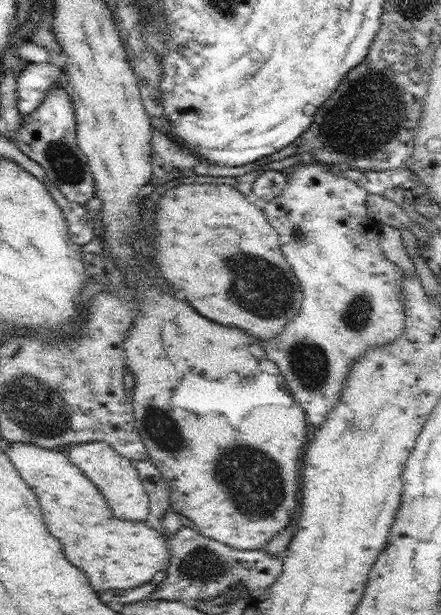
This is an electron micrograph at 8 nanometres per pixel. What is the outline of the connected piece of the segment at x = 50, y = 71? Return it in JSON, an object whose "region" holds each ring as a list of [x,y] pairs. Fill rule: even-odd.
{"region":[[[29,63],[20,73],[17,81],[18,109],[21,115],[34,113],[42,99],[60,85],[60,77],[65,71],[46,63]]]}

